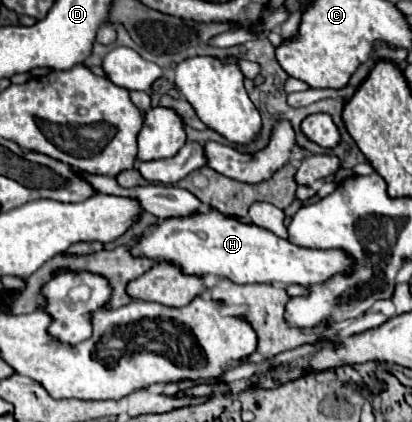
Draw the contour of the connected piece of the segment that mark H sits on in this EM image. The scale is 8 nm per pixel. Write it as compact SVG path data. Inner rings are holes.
M214 208L198 212L190 218L162 220L158 226L152 228L152 232L144 234L142 240L132 246L132 250L134 256L174 262L186 274L220 274L222 278L230 278L236 284L264 282L280 286L316 286L334 278L336 274L346 276L354 272L354 258L344 250L300 248L256 224L240 224L238 220L224 216Z

